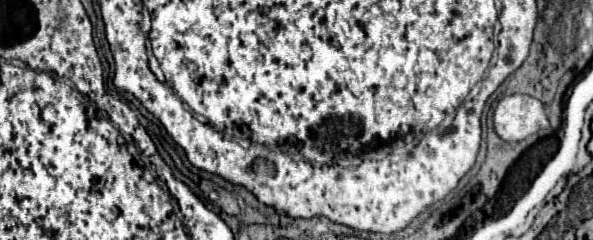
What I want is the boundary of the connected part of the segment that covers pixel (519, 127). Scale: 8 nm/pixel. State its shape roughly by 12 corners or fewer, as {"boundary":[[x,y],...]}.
{"boundary":[[509,95],[497,103],[493,125],[515,143],[549,119],[539,99]]}

